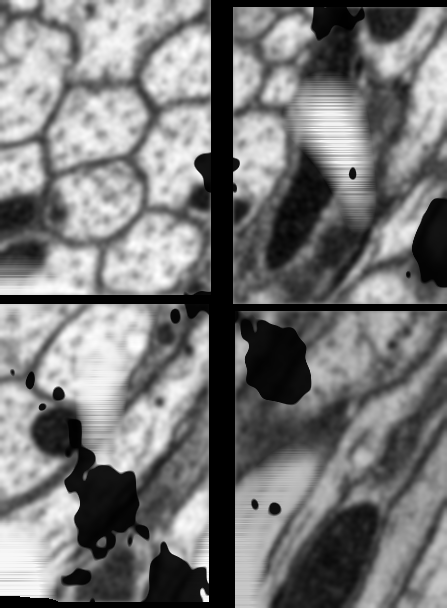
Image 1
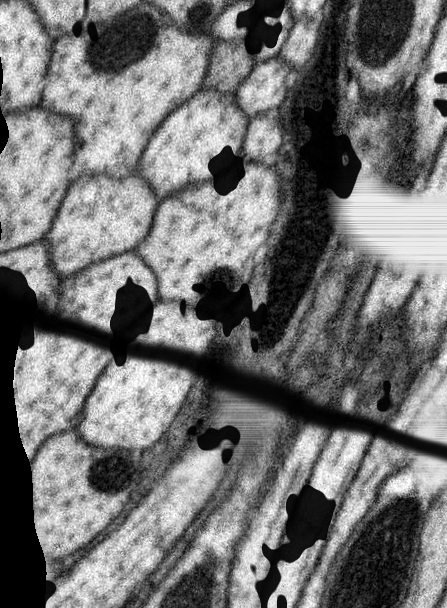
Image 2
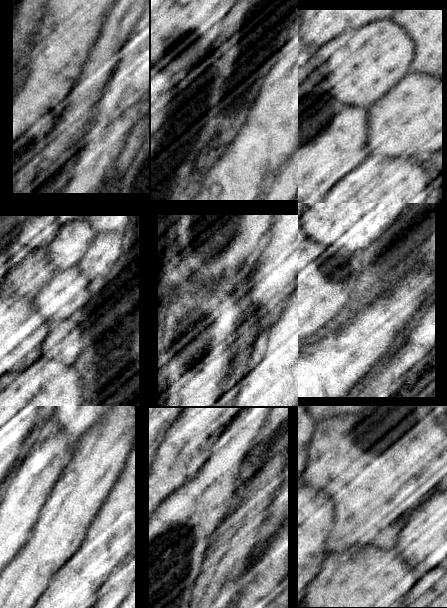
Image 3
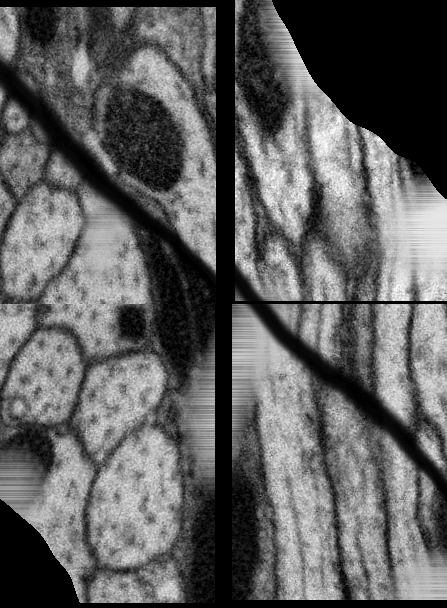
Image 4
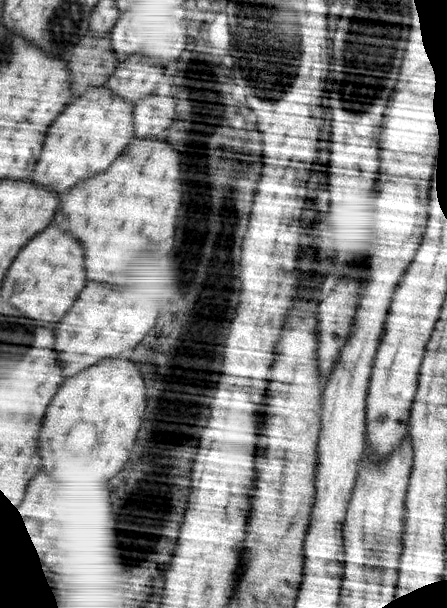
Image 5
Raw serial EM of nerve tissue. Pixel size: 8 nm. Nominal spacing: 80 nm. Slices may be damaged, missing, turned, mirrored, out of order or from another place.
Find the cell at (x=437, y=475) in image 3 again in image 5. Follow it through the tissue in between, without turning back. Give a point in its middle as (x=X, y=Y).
(x=0, y=101)

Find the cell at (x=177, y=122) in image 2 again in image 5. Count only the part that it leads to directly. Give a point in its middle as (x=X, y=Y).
(x=87, y=137)

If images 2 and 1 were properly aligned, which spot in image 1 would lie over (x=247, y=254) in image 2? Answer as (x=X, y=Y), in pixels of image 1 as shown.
(x=252, y=196)

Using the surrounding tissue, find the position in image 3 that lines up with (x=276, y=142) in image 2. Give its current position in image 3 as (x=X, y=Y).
(x=83, y=337)

